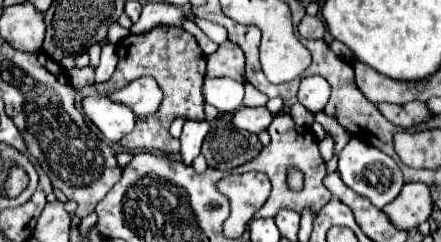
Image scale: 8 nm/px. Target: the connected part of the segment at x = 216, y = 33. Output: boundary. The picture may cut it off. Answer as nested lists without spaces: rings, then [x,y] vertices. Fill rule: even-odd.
[[[195,17],[193,22],[215,43],[220,45],[228,39],[227,31],[224,27],[206,19]]]

